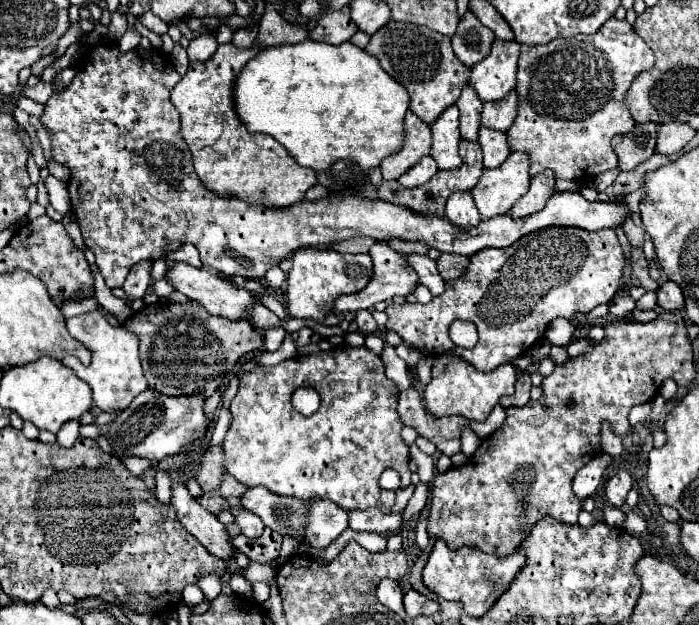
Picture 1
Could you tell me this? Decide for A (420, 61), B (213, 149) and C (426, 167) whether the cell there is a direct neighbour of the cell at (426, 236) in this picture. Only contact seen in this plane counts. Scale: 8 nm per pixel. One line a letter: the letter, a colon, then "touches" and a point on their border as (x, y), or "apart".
A: apart
B: touches (196, 172)
C: apart

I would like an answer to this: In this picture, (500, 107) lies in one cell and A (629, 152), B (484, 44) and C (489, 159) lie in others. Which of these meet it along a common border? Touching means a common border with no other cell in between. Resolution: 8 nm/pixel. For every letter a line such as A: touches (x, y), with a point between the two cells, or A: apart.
A: apart
B: apart
C: touches (494, 128)

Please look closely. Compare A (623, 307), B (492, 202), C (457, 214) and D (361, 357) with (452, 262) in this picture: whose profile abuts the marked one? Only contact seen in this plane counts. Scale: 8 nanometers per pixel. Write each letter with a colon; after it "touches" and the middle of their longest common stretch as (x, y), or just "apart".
A: apart
B: apart
C: apart
D: apart

